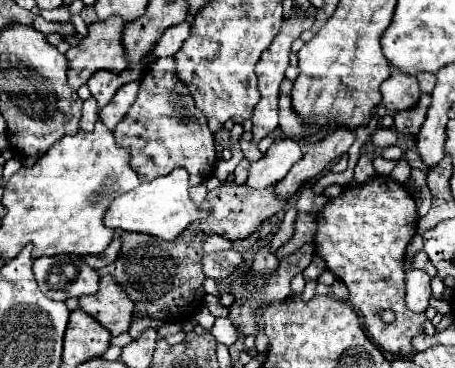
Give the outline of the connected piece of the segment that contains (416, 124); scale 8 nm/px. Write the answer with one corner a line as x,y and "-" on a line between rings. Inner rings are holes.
422,95
418,101
418,107
410,109
408,113
394,113
394,129
400,135
416,135
420,131
420,125
424,123
426,109
430,105
430,95

